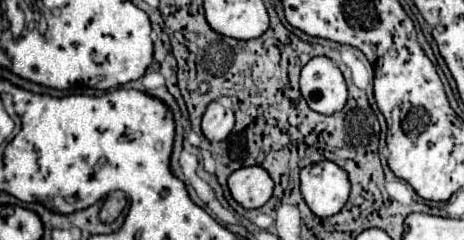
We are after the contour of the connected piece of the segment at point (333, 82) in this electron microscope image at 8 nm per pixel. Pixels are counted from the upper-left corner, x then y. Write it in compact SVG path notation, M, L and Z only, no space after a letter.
M317 56L301 70L301 94L319 114L339 112L347 102L345 78L329 58Z

